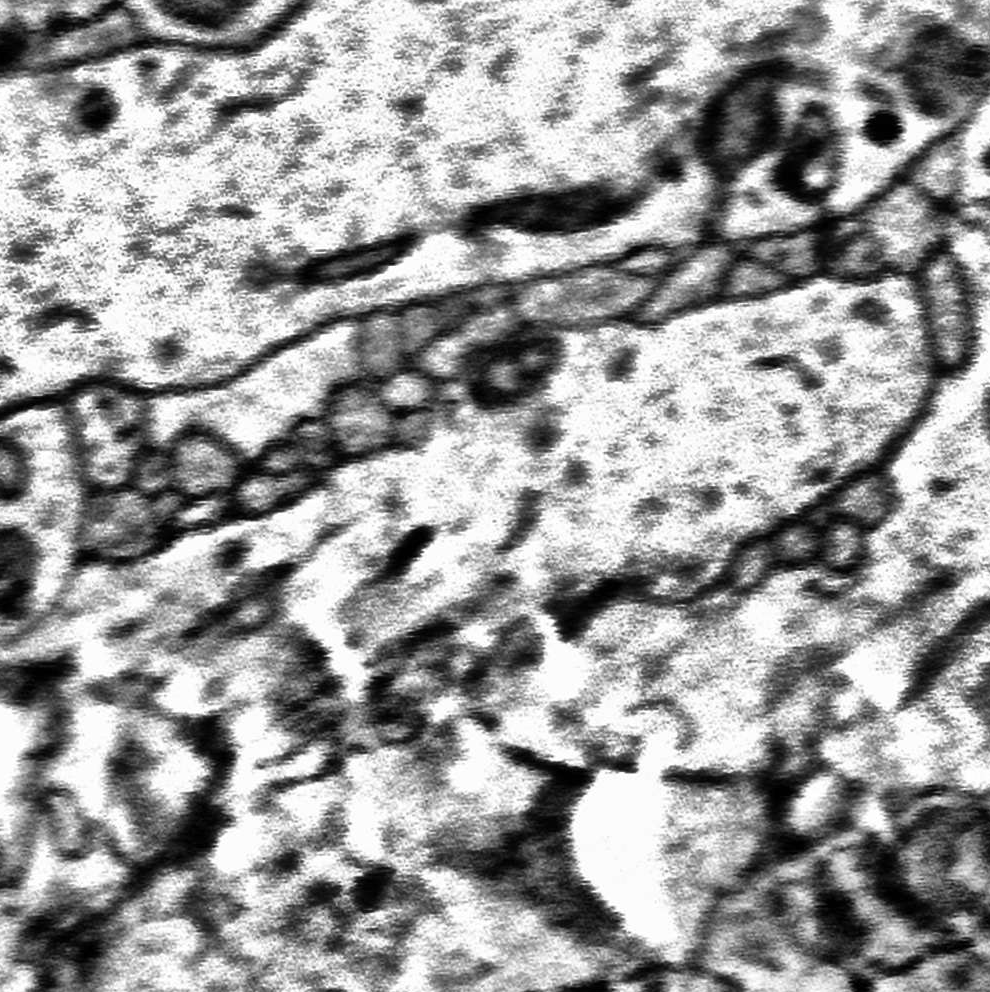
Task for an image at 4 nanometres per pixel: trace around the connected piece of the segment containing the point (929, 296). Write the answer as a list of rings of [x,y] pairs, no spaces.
[[[943,255],[937,260],[929,259],[923,265],[922,304],[926,309],[930,344],[935,359],[937,356],[944,364],[960,366],[965,363],[970,352],[970,296],[959,266],[951,255]]]

